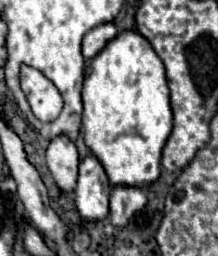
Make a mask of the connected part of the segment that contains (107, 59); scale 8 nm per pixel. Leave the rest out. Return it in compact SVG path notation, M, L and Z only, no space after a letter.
M123 30L91 60L83 80L83 126L85 144L97 156L111 180L111 184L151 184L161 174L161 150L173 128L173 114L169 106L169 88L165 80L165 66L147 38L139 32Z

